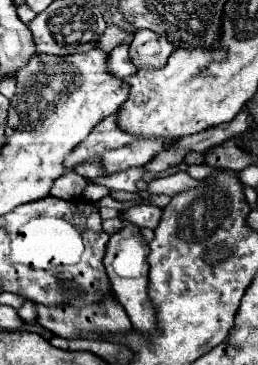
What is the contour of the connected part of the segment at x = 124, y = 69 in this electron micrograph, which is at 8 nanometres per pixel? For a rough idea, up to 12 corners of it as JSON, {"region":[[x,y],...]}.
{"region":[[117,46],[109,54],[109,70],[127,78],[139,70],[129,58],[129,46]]}

